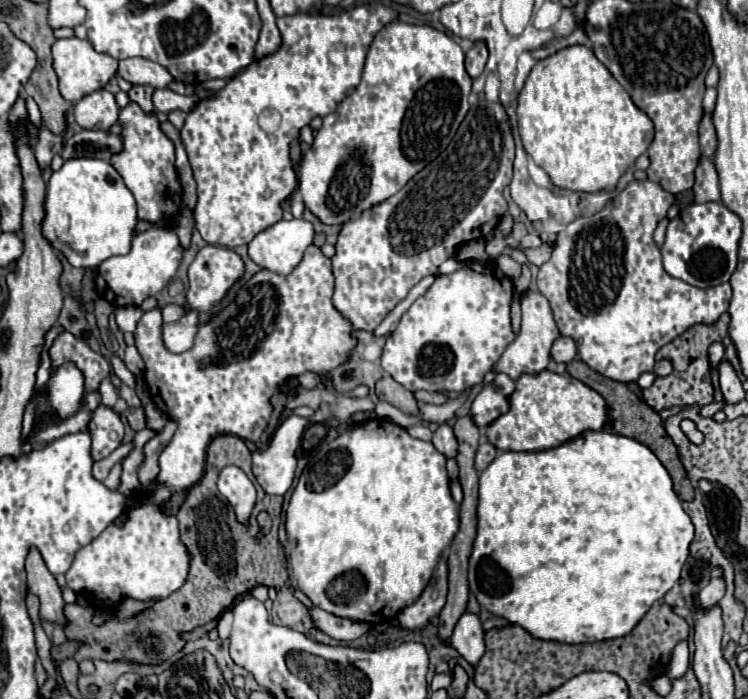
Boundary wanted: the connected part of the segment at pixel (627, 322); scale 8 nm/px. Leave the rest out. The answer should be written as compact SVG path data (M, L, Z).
M632 180L616 198L606 202L606 206L592 216L580 216L570 222L552 246L552 256L540 266L538 288L540 294L550 302L556 326L562 336L574 338L580 358L602 376L618 382L636 382L640 374L652 372L656 352L678 338L694 324L712 324L728 310L732 288L730 284L720 284L712 288L696 288L684 280L672 278L664 266L658 246L652 234L662 218L666 218L668 208L674 202L674 194L656 186L650 180Z

